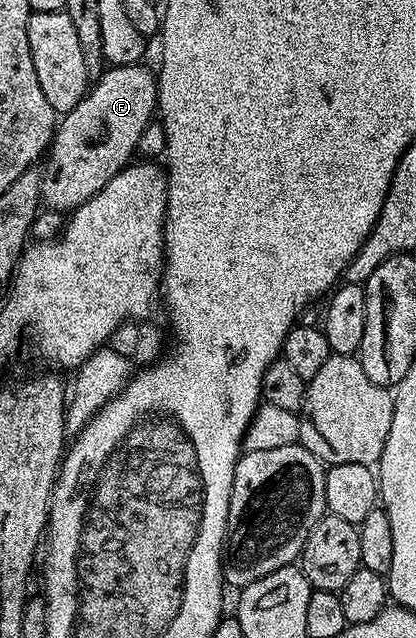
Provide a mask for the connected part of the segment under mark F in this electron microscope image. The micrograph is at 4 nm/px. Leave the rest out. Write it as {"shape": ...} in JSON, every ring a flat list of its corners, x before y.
{"shape":[[145,64,135,66,109,66,101,77,90,85,89,91,58,121,51,147,47,152,49,164,41,177,41,200,48,209,72,212,91,200,118,172,134,161,141,145,143,128,154,121,157,114,157,75]]}

